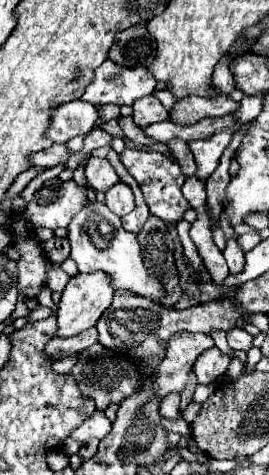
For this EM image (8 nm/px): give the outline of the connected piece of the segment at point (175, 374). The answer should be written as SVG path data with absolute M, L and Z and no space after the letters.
M176 334L170 338L166 356L152 376L152 390L162 400L170 392L182 392L196 358L214 346L208 334Z

